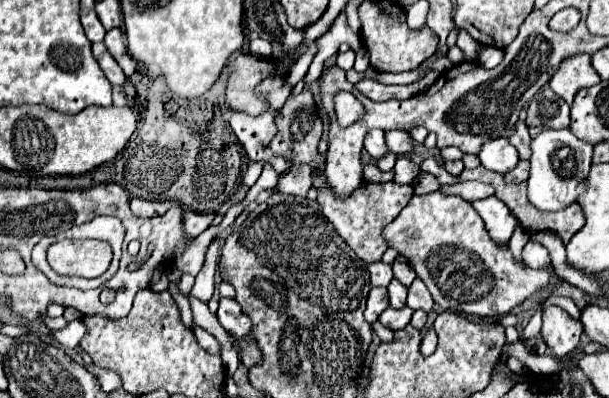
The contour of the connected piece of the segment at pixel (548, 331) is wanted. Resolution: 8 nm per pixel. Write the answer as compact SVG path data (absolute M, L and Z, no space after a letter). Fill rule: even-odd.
M551 305L545 307L541 335L557 357L563 357L575 347L579 347L581 333L583 333L581 321L573 319L561 307L551 307Z

